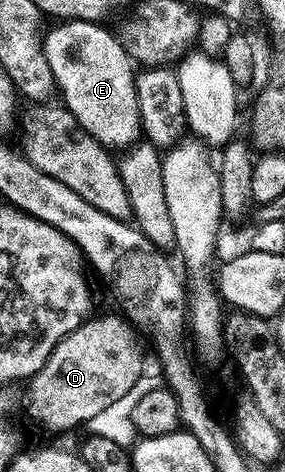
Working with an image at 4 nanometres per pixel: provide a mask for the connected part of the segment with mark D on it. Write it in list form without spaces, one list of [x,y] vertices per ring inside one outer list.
[[[115,314],[87,318],[56,344],[46,365],[29,379],[30,414],[44,429],[74,430],[77,426],[85,427],[92,416],[99,415],[104,408],[124,397],[144,374],[139,335],[125,317]]]

